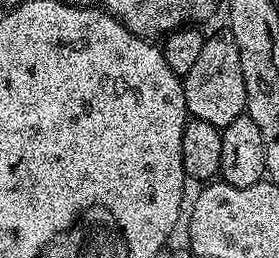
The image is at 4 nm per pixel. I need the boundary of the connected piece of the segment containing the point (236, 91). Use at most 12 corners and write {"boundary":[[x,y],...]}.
{"boundary":[[205,37],[183,75],[188,113],[229,126],[246,110],[236,41]]}

